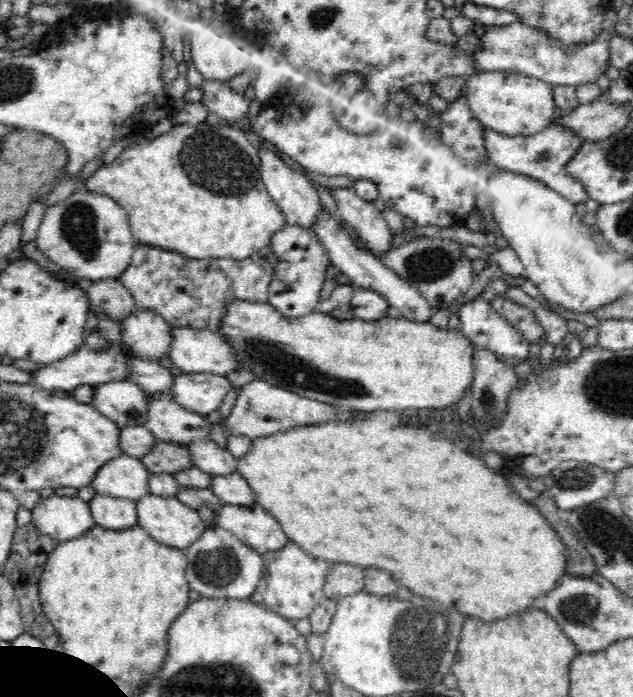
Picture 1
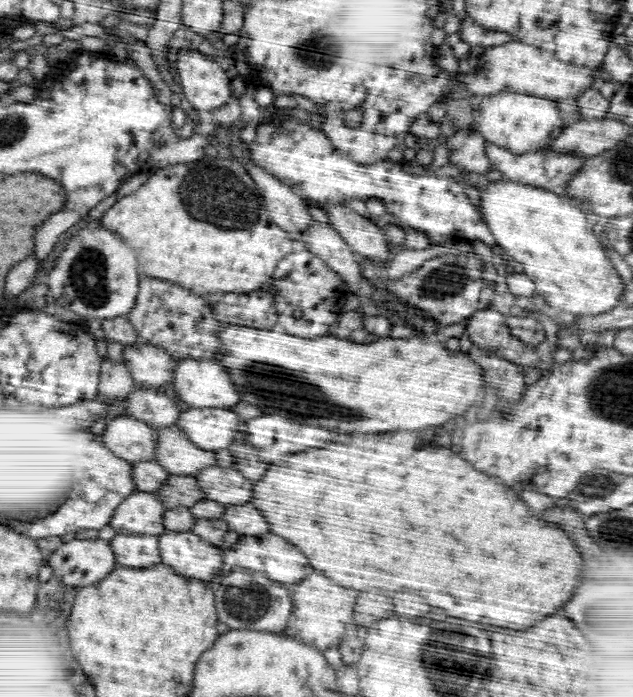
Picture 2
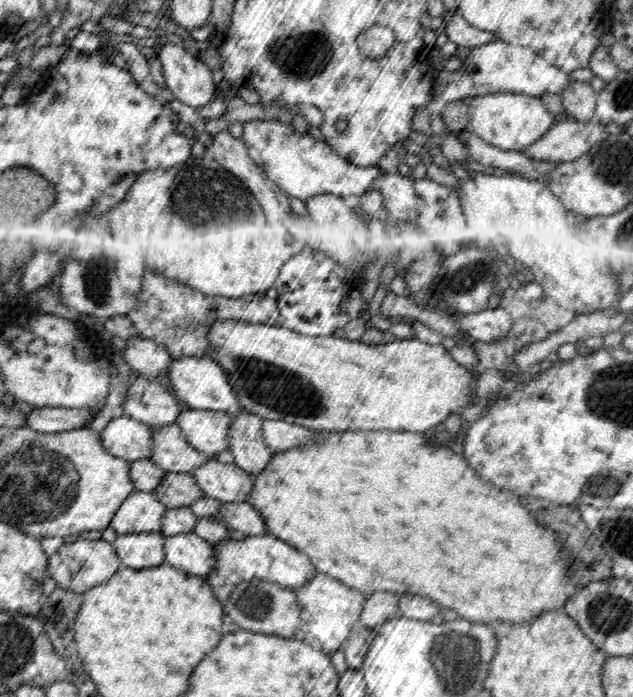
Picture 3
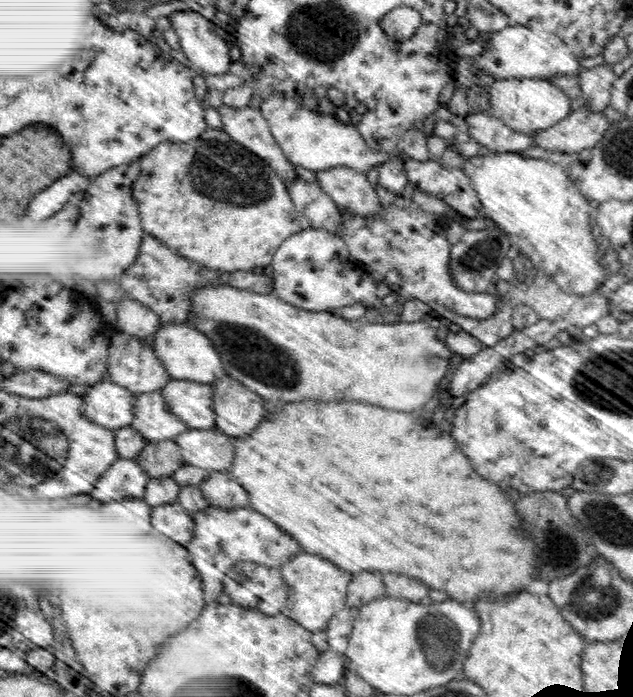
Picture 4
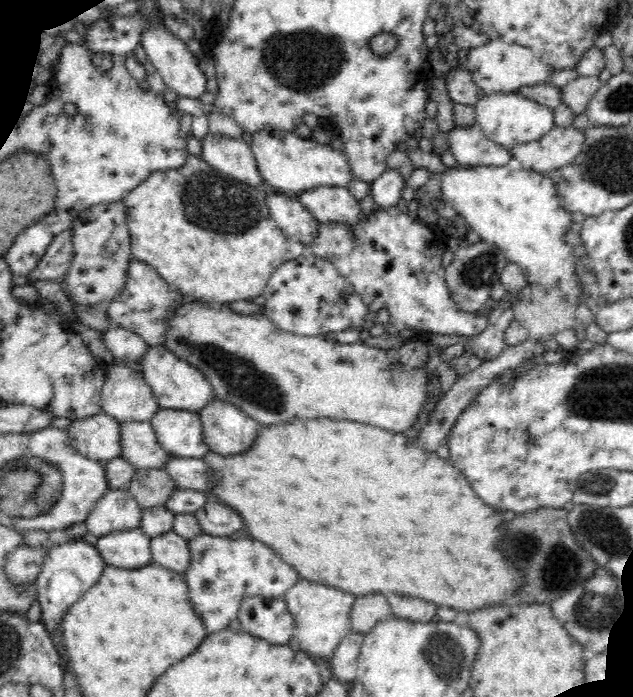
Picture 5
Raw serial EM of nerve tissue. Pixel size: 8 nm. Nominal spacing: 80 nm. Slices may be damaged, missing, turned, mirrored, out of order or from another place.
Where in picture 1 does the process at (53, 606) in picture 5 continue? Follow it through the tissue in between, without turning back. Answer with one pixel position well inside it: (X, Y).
(60, 519)

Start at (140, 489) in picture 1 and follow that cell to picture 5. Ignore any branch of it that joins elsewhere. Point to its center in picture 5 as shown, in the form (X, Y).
(117, 511)

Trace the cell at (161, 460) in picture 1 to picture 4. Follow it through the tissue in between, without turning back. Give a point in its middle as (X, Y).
(161, 458)

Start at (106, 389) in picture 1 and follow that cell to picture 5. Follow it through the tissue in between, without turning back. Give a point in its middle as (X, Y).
(99, 436)

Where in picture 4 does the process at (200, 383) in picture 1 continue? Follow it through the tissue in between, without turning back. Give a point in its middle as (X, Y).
(193, 402)

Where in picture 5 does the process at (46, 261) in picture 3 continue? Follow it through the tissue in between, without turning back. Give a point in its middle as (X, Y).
(58, 259)

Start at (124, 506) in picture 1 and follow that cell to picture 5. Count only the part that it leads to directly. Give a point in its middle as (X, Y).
(130, 549)

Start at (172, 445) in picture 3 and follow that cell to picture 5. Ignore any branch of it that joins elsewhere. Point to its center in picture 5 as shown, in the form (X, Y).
(138, 446)

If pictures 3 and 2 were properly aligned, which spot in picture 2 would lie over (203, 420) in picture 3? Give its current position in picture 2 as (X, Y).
(195, 419)

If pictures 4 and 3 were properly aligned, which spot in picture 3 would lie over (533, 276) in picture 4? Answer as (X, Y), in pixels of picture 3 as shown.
(534, 291)

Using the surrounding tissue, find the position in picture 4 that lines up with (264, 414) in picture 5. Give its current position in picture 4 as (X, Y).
(266, 388)

